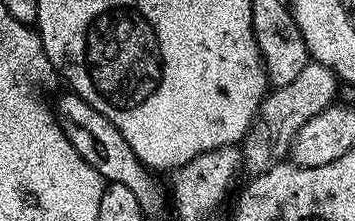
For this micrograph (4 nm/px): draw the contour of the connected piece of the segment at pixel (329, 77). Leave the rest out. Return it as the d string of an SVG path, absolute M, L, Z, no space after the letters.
M310 60L303 72L299 72L295 80L291 80L291 84L270 89L261 102L252 128L239 146L244 169L249 169L253 174L261 174L277 163L286 161L291 140L295 140L295 132L299 132L299 128L303 128L307 120L319 116L319 112L338 101L337 86L339 87L339 79L335 72L331 72L331 68Z

